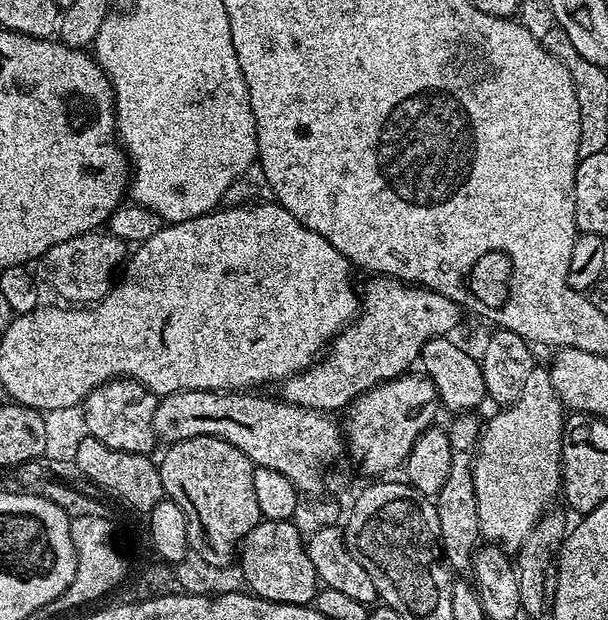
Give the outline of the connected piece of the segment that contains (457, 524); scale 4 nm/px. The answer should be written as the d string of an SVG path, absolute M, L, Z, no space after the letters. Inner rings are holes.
M460 414L455 417L452 425L447 425L446 431L450 438L450 446L456 450L452 453L450 478L446 478L446 486L434 498L438 526L440 527L439 545L442 556L453 569L467 569L471 565L474 549L481 539L478 516L476 514L476 499L474 498L474 480L472 478L473 453L460 452L460 448L475 449L477 440L480 439L482 420L476 414ZM477 540L477 541L476 541ZM449 560L449 561L448 561ZM452 564L453 565L452 565Z

